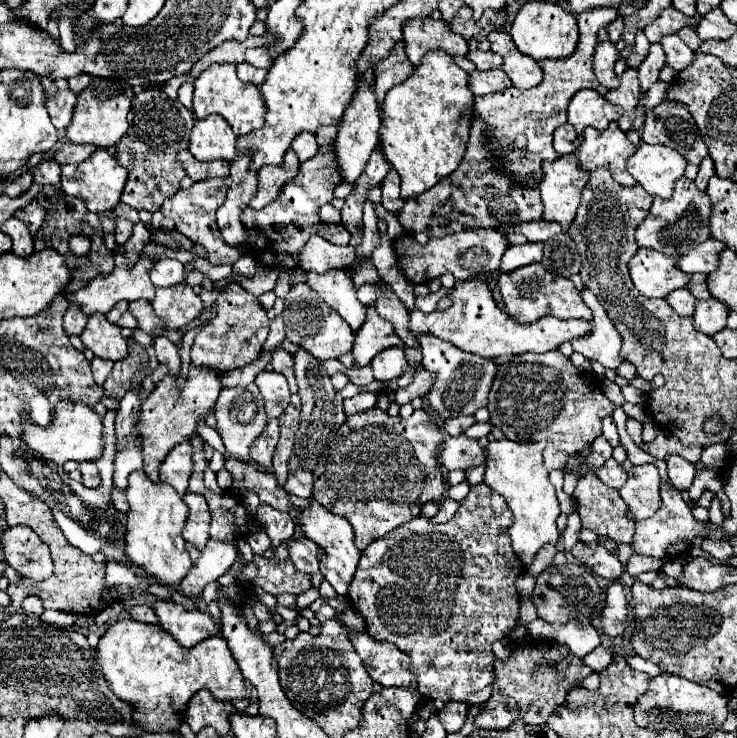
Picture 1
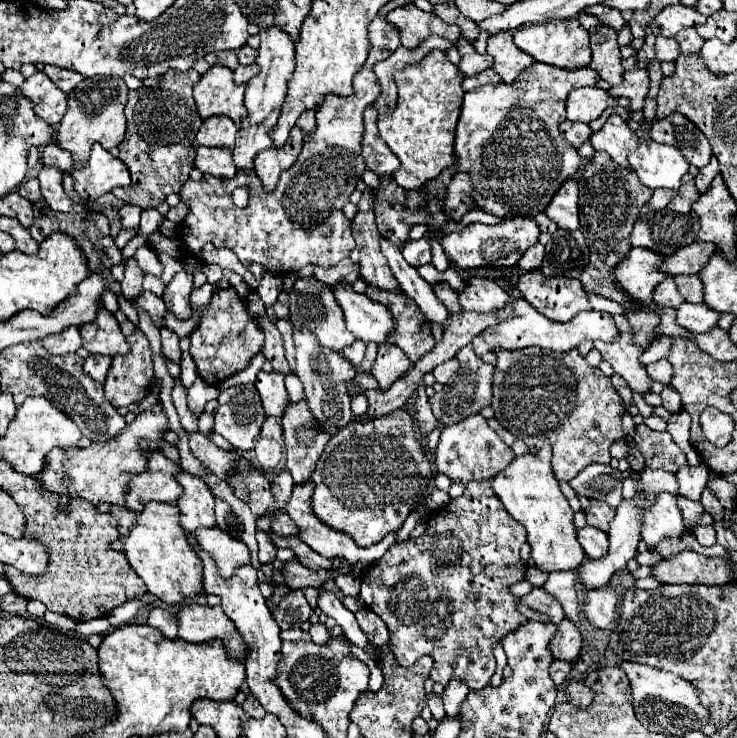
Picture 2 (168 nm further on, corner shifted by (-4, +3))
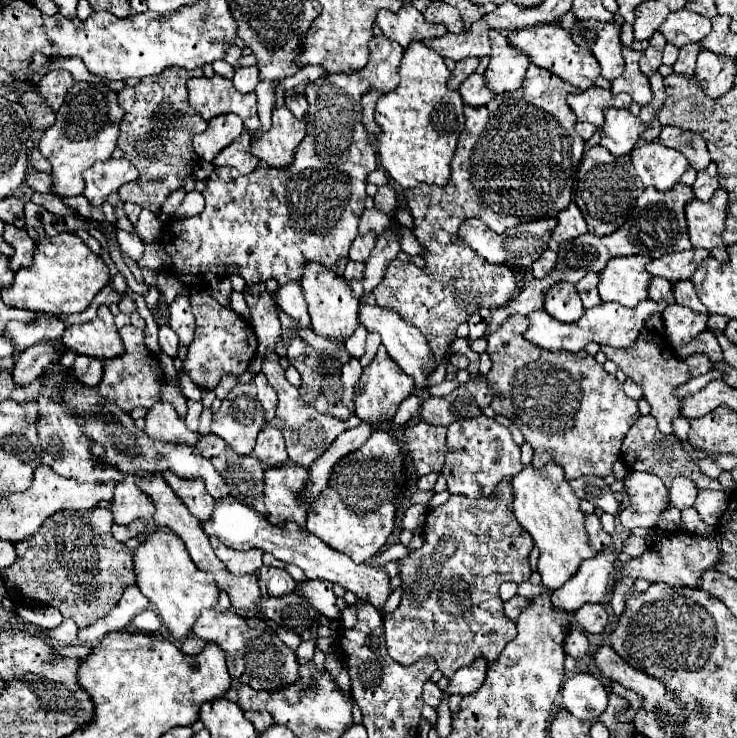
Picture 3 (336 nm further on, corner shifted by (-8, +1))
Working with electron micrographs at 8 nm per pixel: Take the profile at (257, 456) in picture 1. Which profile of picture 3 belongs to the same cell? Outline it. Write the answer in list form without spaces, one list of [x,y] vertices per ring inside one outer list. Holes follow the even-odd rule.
[[[266,427],[258,433],[254,457],[262,461],[266,467],[282,464],[288,459],[285,440],[278,427]]]

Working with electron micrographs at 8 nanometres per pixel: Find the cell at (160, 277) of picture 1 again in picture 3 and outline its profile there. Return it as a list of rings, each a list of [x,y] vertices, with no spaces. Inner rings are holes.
[[[118,231],[118,233],[116,233],[116,239],[118,239],[118,243],[120,243],[122,253],[126,253],[128,257],[132,257],[134,261],[140,261],[140,259],[144,257],[144,247],[146,247],[146,243],[144,243],[140,237],[136,237],[134,233]]]

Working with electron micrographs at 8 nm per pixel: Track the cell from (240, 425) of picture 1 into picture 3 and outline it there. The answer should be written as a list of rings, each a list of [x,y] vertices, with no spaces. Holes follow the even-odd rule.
[[[236,385],[222,401],[218,413],[214,413],[212,433],[222,437],[236,453],[250,455],[264,423],[264,409],[256,401],[256,385]]]

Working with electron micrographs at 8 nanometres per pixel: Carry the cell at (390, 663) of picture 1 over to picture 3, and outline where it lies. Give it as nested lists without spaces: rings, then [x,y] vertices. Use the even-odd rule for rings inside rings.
[[[304,581],[300,585],[300,591],[304,593],[304,597],[308,597],[308,601],[312,603],[312,607],[322,613],[324,617],[328,617],[330,621],[340,621],[342,611],[336,605],[336,595],[332,591],[332,583],[328,581]]]

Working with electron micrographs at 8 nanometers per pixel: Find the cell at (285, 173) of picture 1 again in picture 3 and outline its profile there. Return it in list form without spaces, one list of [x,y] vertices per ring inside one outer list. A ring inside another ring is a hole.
[[[276,107],[272,111],[272,127],[262,137],[252,139],[252,153],[266,161],[274,169],[288,167],[294,159],[294,151],[306,137],[306,123],[298,121],[288,107]]]

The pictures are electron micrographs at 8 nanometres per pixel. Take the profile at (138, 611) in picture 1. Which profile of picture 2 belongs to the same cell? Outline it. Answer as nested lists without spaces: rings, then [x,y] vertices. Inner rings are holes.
[[[152,609],[150,617],[148,617],[148,625],[160,629],[168,639],[178,639],[176,617],[164,609]]]

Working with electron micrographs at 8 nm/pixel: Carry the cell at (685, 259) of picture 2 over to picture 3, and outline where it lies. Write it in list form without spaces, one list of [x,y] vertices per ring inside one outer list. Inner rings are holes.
[[[690,249],[690,251],[682,251],[682,253],[670,253],[670,255],[664,255],[660,259],[654,259],[652,263],[648,263],[648,273],[664,277],[672,283],[692,279],[692,275],[698,271],[700,261],[704,257],[708,257],[708,253],[698,251],[698,249]]]

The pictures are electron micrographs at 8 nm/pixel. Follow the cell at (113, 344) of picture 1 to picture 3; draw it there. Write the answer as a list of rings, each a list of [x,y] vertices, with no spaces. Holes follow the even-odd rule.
[[[100,307],[96,319],[90,323],[68,327],[62,341],[74,353],[98,359],[114,359],[124,353],[124,343],[108,307]]]

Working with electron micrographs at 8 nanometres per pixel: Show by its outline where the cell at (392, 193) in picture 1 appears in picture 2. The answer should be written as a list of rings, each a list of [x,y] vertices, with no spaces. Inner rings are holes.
[[[368,105],[368,109],[364,111],[364,161],[366,167],[372,169],[376,175],[392,175],[398,167],[398,157],[388,149],[384,139],[380,139],[376,117],[376,107]]]

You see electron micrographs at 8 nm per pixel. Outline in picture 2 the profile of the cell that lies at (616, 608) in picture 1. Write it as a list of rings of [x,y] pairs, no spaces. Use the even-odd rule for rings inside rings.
[[[612,587],[588,591],[584,599],[584,615],[596,629],[608,629],[616,617],[618,597]]]

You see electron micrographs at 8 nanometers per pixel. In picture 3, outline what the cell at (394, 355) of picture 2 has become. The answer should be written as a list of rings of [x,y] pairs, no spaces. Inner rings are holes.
[[[380,347],[374,361],[364,369],[364,373],[358,381],[358,387],[360,387],[360,391],[354,397],[356,415],[360,419],[368,419],[368,421],[386,421],[388,417],[394,417],[398,405],[414,391],[414,379],[410,375],[406,375],[396,365],[396,361],[392,361],[392,357],[386,353],[384,347]]]

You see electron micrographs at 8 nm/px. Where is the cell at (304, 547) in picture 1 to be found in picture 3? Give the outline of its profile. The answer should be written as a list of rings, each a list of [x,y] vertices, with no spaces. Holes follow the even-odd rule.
[[[214,433],[210,435],[202,435],[200,437],[200,445],[198,445],[202,457],[206,457],[214,467],[216,471],[224,477],[228,489],[230,489],[230,495],[234,499],[238,499],[240,503],[256,509],[262,517],[266,517],[266,505],[264,505],[264,467],[262,463],[252,457],[252,455],[238,455],[232,451],[232,447],[222,441],[220,437],[216,437]]]

